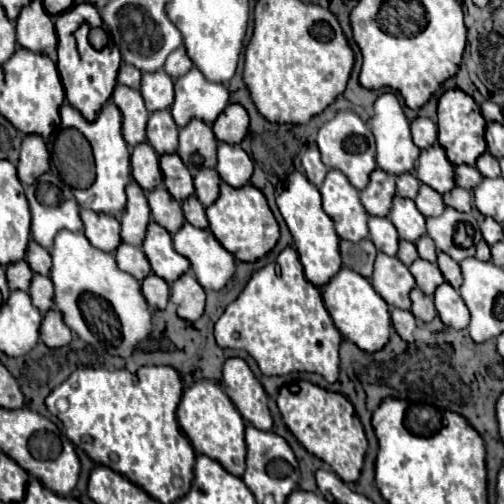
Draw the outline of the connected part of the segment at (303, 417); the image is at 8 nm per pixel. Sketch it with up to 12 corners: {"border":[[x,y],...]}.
{"border":[[297,380],[277,396],[285,426],[345,482],[367,438],[343,394]]}

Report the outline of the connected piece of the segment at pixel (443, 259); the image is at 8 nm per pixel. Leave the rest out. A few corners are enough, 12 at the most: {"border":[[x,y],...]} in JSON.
{"border":[[439,252],[439,270],[457,290],[463,282],[459,264]]}

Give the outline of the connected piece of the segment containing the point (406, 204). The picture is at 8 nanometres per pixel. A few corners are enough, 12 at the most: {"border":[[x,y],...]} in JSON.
{"border":[[393,198],[389,220],[399,236],[415,242],[425,234],[425,216],[415,202]]}

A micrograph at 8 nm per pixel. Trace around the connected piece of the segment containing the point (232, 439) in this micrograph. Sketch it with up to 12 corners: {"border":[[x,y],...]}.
{"border":[[219,382],[183,392],[177,422],[195,452],[245,472],[245,420]]}

